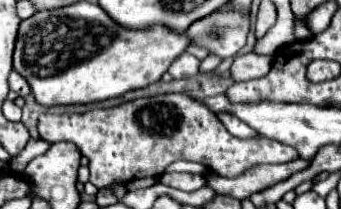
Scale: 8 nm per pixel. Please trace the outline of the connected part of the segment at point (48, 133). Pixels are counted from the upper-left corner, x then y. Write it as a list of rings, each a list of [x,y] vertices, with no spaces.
[[[164,94],[138,98],[112,108],[98,108],[84,114],[42,114],[38,118],[42,140],[72,142],[88,158],[90,182],[104,188],[114,180],[134,180],[160,176],[174,160],[194,160],[206,164],[224,178],[236,178],[258,164],[280,164],[298,158],[298,152],[274,140],[234,138],[212,112],[202,108],[200,100],[182,94]]]

